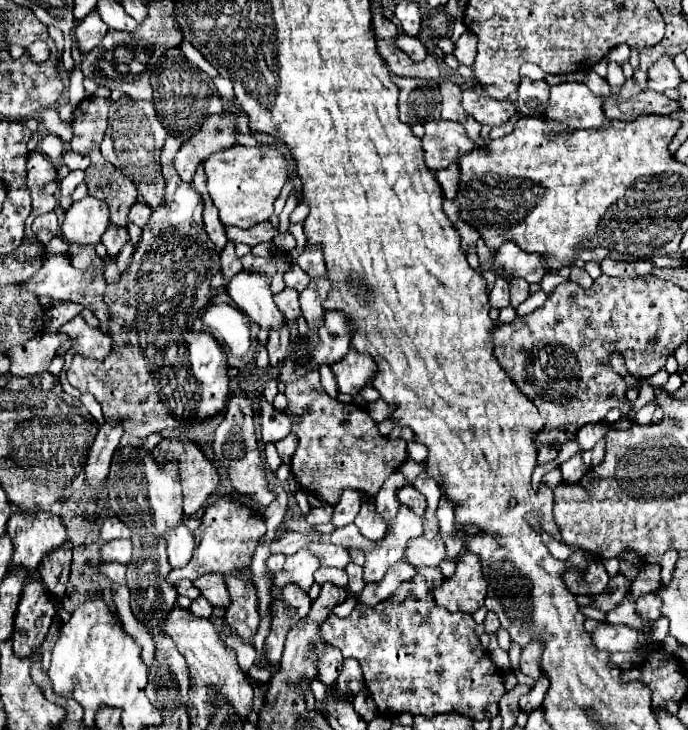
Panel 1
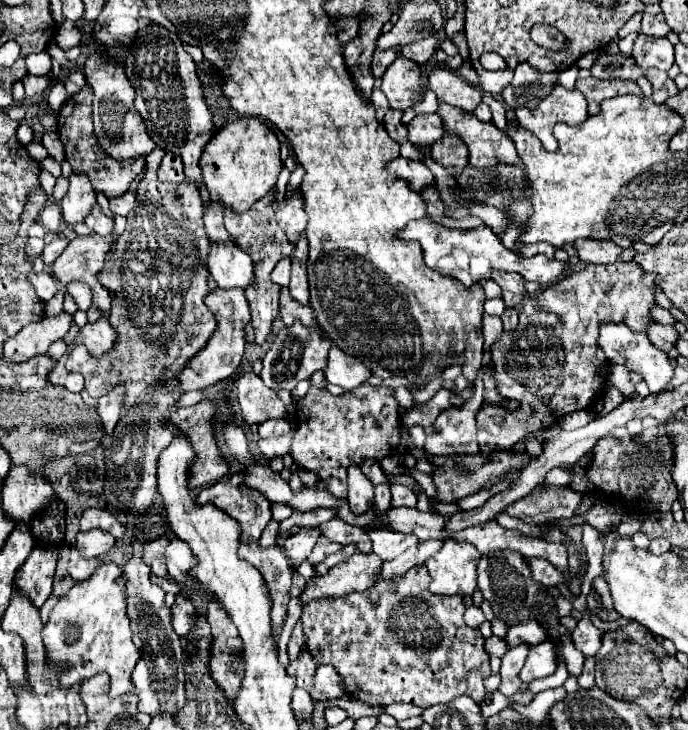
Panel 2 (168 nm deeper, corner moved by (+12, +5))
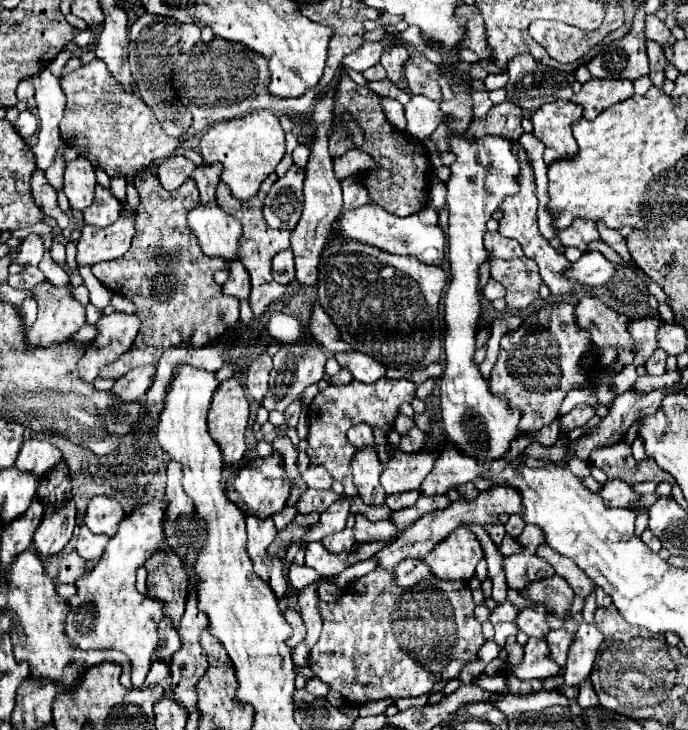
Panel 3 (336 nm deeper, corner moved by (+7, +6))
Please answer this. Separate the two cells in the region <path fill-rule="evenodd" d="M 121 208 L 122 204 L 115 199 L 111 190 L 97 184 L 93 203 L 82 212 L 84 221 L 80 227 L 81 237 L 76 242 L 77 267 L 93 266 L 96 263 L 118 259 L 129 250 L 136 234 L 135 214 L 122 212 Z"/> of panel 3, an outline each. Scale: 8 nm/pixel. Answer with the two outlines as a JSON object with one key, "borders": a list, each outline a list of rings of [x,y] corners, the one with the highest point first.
{"borders":[[[[100,184],[96,186],[94,200],[91,206],[82,212],[83,224],[104,228],[117,222],[120,217],[122,204],[115,199],[110,189],[105,189]]],[[[126,211],[120,212],[117,222],[104,228],[81,225],[81,237],[76,242],[77,267],[93,266],[122,257],[136,234],[134,216]]]]}

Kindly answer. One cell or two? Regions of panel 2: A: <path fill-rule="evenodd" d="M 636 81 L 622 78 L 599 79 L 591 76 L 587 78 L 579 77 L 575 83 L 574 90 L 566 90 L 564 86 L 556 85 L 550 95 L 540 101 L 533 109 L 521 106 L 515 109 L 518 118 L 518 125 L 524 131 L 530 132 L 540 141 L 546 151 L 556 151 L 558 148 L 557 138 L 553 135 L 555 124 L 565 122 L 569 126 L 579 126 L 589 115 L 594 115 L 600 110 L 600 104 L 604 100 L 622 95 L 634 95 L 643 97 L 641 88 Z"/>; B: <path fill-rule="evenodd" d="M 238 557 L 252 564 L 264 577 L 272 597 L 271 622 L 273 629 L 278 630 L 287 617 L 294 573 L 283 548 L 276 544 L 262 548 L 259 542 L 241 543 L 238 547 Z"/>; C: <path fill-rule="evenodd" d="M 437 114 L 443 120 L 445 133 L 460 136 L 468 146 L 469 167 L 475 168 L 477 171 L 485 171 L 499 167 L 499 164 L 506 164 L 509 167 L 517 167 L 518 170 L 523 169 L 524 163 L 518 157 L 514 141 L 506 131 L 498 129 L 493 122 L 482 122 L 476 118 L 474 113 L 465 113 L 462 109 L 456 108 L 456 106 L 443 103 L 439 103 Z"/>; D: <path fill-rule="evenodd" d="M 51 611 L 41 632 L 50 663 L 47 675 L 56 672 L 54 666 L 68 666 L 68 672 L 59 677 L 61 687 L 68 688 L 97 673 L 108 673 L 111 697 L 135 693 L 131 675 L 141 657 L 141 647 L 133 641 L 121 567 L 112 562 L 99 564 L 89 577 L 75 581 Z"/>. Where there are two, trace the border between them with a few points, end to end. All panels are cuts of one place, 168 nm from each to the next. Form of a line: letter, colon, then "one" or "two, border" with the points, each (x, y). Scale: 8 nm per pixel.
A: two, border (575, 90), (578, 90), (586, 101), (588, 115)
B: one
C: one
D: one

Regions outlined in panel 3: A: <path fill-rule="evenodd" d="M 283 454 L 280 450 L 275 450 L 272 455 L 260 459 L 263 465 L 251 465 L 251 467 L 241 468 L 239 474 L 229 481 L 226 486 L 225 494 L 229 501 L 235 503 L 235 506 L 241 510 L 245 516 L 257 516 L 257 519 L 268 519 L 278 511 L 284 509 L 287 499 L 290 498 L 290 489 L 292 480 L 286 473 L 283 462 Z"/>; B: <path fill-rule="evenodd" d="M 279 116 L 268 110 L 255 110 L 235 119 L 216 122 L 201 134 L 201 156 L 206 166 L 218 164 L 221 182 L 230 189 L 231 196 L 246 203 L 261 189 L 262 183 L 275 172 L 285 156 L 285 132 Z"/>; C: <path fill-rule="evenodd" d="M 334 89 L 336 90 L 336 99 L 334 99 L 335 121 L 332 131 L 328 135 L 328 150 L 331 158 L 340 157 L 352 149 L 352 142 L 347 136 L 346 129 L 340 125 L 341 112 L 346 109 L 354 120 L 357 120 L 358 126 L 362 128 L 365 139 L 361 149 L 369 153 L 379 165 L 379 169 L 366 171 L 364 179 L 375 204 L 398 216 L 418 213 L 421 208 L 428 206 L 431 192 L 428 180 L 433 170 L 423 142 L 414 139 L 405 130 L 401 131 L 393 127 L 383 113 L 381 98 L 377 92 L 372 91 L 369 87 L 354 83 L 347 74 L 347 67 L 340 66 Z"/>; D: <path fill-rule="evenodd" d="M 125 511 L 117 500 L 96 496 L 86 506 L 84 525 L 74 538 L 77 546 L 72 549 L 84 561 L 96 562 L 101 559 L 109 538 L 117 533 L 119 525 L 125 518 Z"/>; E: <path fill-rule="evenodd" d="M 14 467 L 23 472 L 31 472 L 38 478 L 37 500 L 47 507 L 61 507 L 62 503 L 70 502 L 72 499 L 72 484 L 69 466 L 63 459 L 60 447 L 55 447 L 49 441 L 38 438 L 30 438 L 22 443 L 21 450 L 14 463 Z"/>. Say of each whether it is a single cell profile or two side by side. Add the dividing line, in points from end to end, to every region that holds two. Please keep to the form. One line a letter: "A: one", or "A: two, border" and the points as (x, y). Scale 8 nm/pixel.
A: one
B: one
C: one
D: two, border (84, 523), (93, 532), (103, 533), (109, 537)
E: two, border (62, 458), (50, 469), (38, 480)

